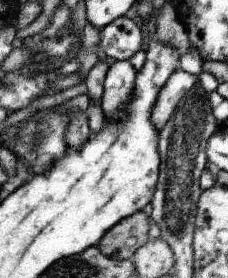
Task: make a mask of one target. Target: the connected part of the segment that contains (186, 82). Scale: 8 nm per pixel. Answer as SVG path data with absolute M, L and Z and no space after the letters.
M179 68L171 73L171 76L166 80L166 84L158 92L151 113L151 122L159 132L167 119L173 114L175 107L179 106L180 98L183 98L183 95L195 82L198 82L197 75L192 75Z

